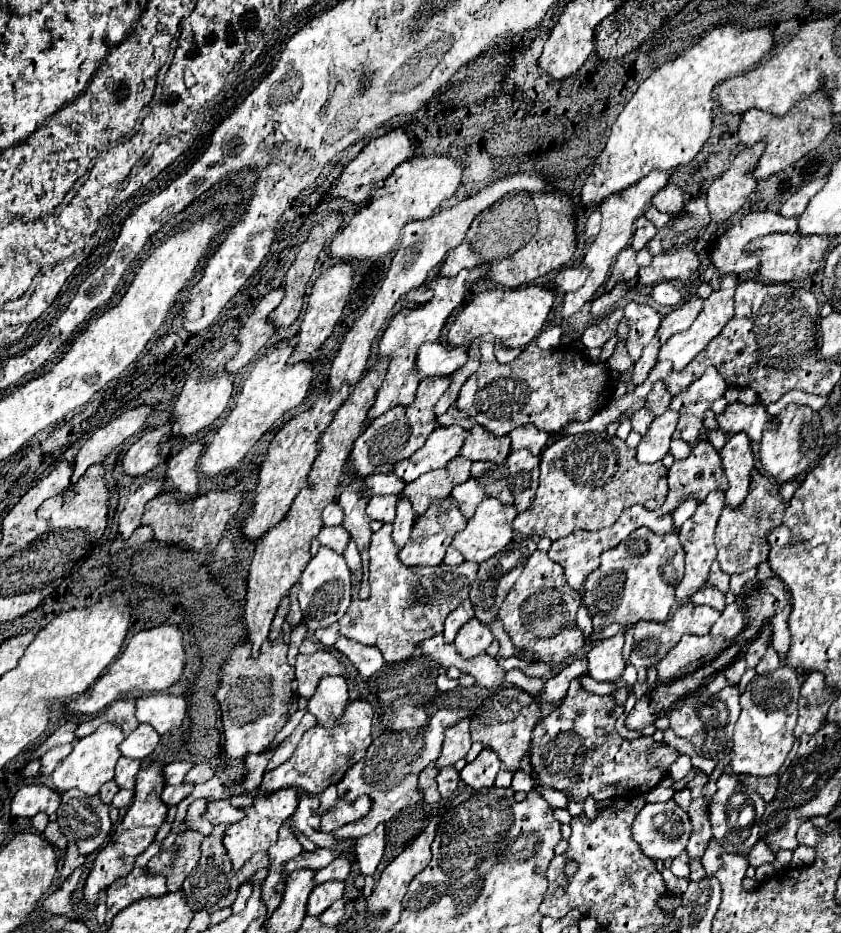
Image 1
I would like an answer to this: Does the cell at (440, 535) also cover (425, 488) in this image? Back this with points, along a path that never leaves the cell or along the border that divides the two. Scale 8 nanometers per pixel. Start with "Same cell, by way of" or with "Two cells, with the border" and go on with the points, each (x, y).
Two cells, with the border (415, 518), (421, 517), (424, 513), (426, 513), (426, 511), (430, 508), (430, 505), (435, 500), (446, 499), (446, 497), (450, 496)

